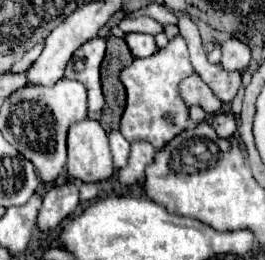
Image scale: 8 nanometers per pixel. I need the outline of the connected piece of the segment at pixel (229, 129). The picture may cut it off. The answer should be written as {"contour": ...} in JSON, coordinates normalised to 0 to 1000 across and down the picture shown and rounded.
{"contour":[[[811,438],[804,446],[804,485],[811,485],[811,508],[826,515],[826,531],[864,531],[894,508],[894,477],[887,477],[887,454],[879,438]]]}

